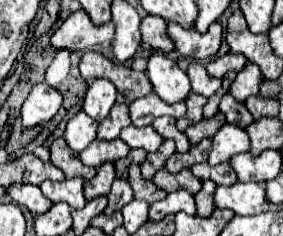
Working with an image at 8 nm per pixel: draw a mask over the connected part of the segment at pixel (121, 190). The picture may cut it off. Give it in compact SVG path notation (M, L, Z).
M115 179L107 197L109 197L109 205L105 207L103 213L113 215L115 211L121 211L121 209L123 209L123 207L133 199L131 185L129 185L127 181L123 181L123 179Z

